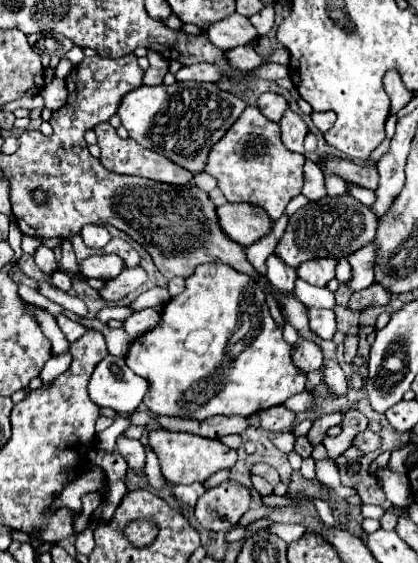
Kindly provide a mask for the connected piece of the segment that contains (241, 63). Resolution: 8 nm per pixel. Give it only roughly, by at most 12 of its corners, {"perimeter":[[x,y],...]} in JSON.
{"perimeter":[[252,45],[228,51],[238,69],[254,69],[264,57]]}

